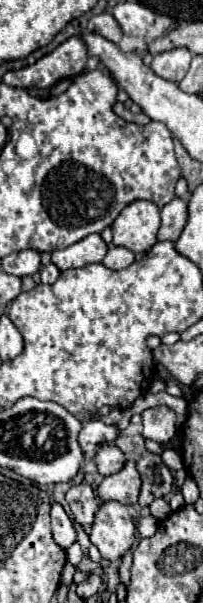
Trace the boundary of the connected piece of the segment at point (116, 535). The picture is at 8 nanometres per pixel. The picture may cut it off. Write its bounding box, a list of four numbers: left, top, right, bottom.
[91,500,135,560]

